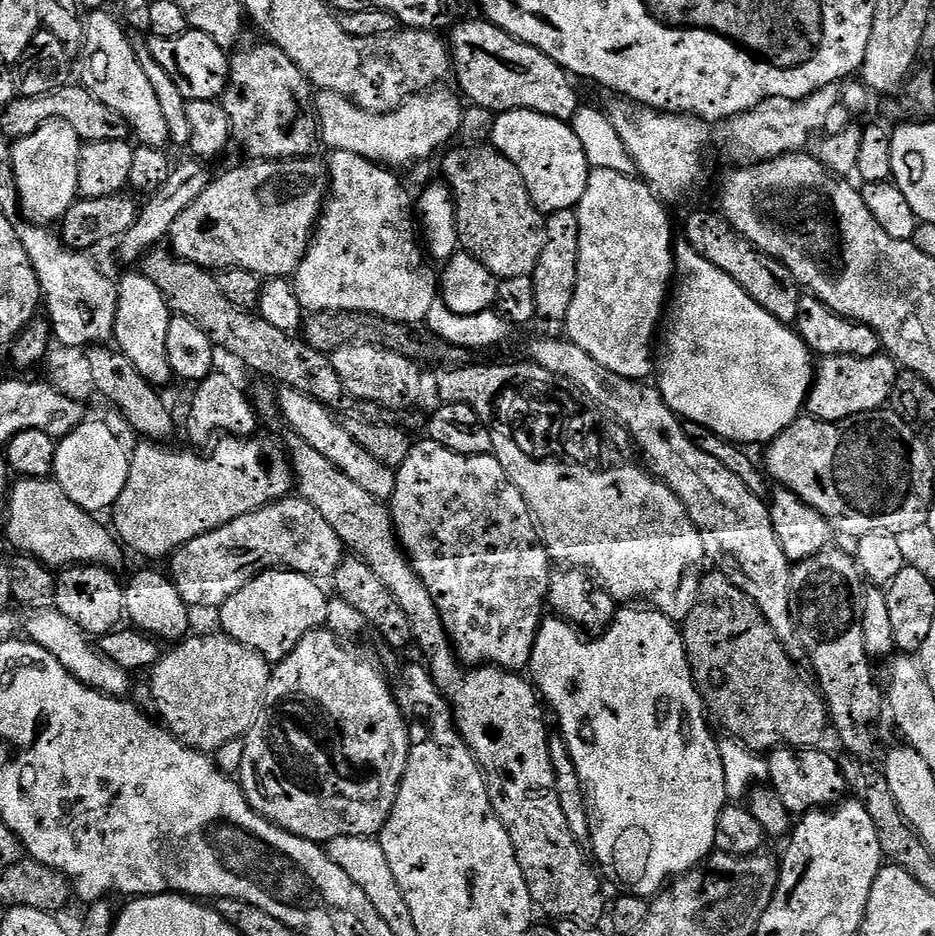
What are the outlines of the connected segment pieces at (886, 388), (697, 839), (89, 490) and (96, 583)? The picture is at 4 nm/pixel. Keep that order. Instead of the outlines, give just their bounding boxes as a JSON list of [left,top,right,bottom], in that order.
[[807,356,898,422],[527,606,728,898],[52,420,130,514],[55,564,126,638]]

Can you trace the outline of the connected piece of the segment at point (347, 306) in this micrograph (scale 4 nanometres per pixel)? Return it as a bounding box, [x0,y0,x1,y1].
[294,151,438,326]

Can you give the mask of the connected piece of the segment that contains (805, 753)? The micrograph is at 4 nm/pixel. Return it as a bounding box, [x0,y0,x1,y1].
[767,747,848,814]

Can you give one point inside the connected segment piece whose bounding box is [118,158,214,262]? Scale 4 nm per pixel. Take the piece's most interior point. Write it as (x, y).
(153, 225)

